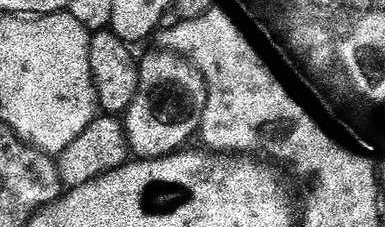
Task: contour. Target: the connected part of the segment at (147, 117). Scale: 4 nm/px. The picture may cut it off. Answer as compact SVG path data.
M167 47L159 51L146 54L139 62L140 90L126 121L131 152L140 159L168 157L183 150L191 142L188 140L199 134L204 124L204 109L208 106L208 88L192 62Z

